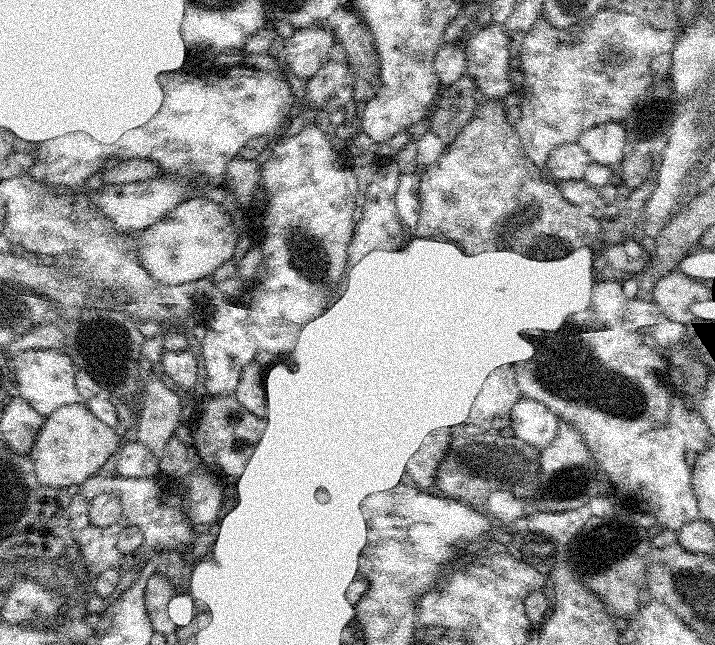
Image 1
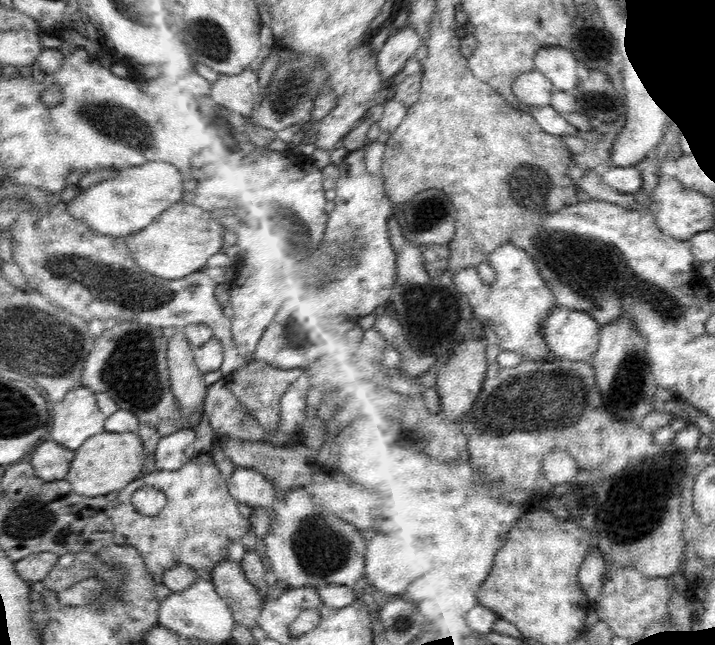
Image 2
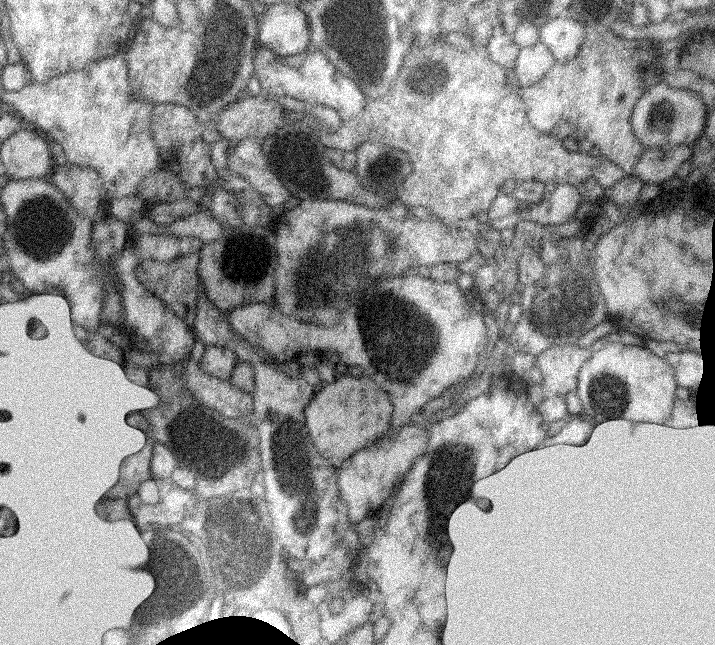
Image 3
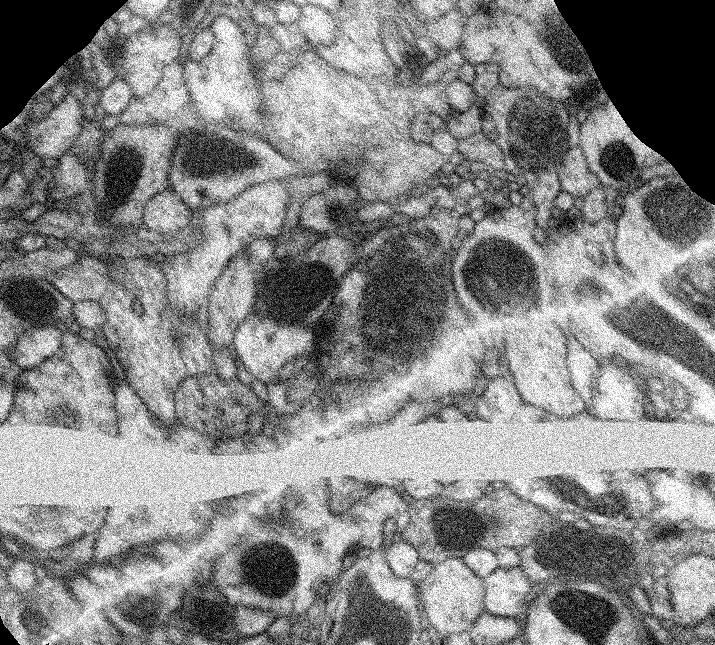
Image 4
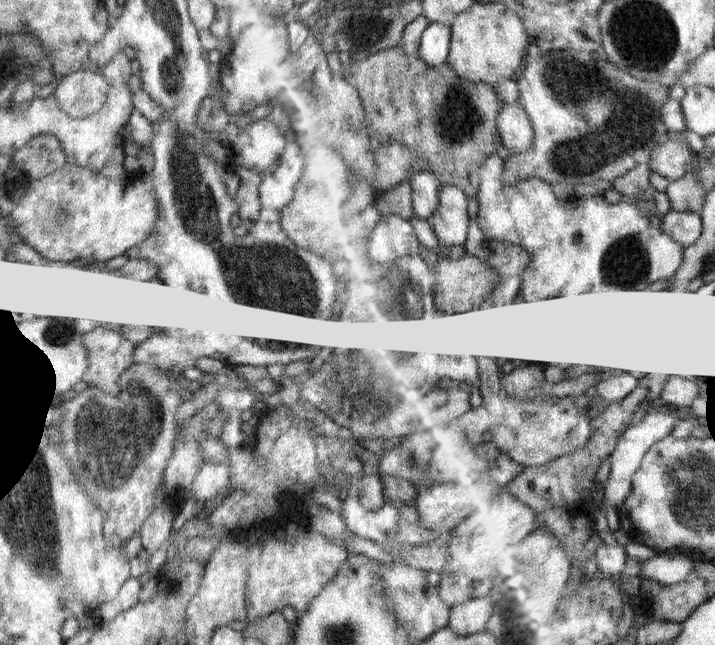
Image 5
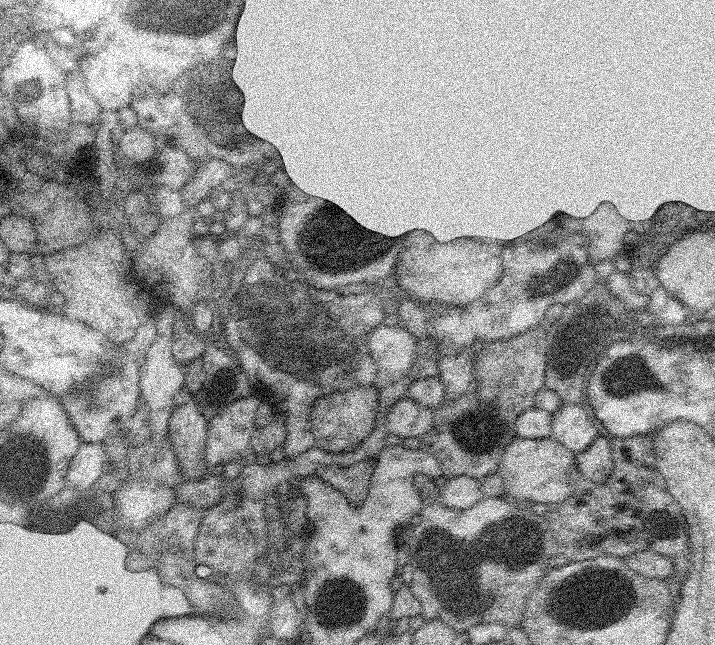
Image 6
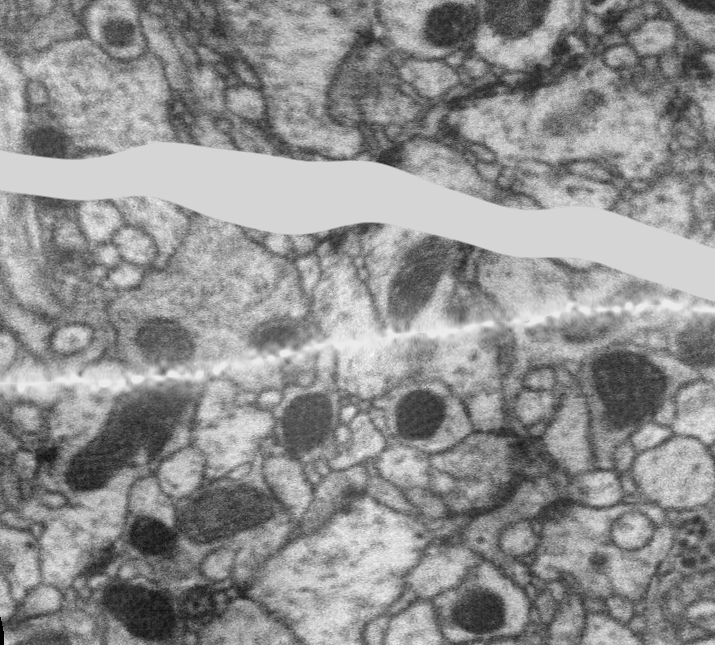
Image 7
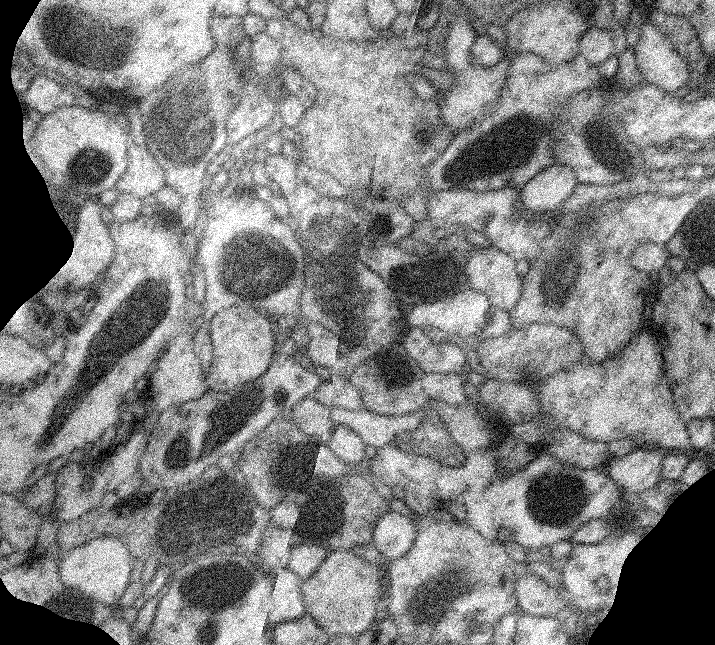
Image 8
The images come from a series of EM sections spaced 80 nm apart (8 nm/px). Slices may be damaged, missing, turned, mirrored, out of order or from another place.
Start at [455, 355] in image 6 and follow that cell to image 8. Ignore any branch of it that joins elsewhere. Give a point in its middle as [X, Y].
[313, 417]

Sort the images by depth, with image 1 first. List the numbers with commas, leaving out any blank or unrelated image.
1, 7, 2, 3, 8, 4, 6, 5

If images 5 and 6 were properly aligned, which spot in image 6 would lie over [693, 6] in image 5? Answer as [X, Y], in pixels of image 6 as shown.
[631, 640]

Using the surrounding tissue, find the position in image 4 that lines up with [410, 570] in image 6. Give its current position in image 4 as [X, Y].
[337, 587]

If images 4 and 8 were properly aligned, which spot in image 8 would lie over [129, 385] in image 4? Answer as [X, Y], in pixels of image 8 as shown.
[637, 332]

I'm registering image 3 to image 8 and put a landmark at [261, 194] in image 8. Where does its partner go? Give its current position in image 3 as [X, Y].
[462, 285]

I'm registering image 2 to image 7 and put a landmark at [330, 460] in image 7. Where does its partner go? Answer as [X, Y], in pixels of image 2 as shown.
[411, 378]

